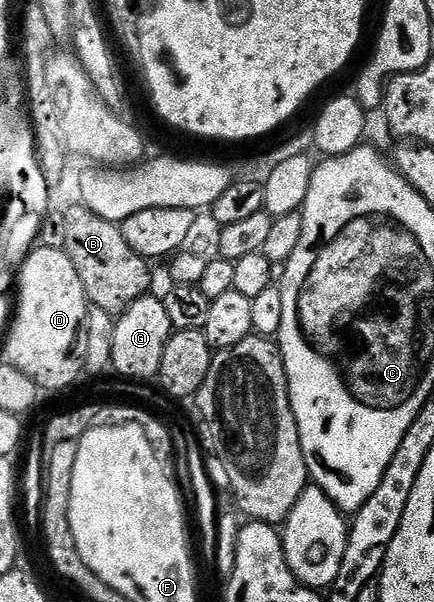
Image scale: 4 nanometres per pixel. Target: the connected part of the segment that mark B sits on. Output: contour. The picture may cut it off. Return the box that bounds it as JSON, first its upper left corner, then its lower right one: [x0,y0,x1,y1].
[64,203,152,317]

